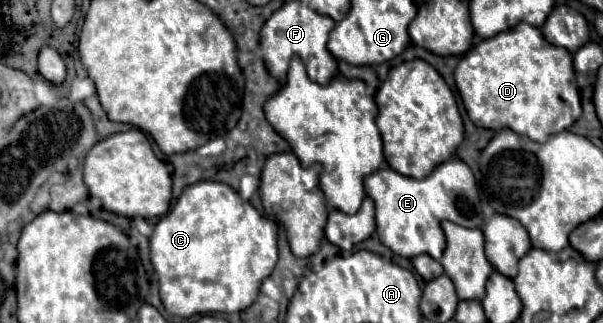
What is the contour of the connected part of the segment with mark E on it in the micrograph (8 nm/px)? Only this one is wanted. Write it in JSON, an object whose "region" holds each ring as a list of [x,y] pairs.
{"region":[[[458,158],[436,166],[424,180],[402,176],[392,168],[380,168],[364,178],[364,190],[376,206],[376,234],[380,242],[404,258],[430,254],[434,260],[440,260],[444,252],[442,220],[458,222],[466,228],[482,226],[482,208],[474,174],[468,164]]]}

